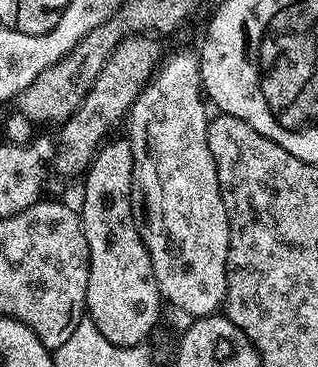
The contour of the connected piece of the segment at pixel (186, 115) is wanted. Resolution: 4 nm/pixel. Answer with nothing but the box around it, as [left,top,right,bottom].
[126,50,230,317]

